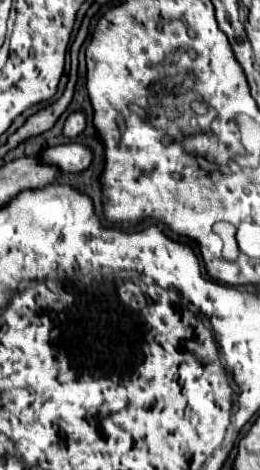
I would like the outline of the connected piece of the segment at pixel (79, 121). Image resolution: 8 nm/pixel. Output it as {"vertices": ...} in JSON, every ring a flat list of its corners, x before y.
{"vertices":[[74,112,74,114,68,116,62,134,64,134,66,138,74,138,74,136,78,136,78,134,84,130,84,126,86,126,84,114,82,114,82,112]]}

